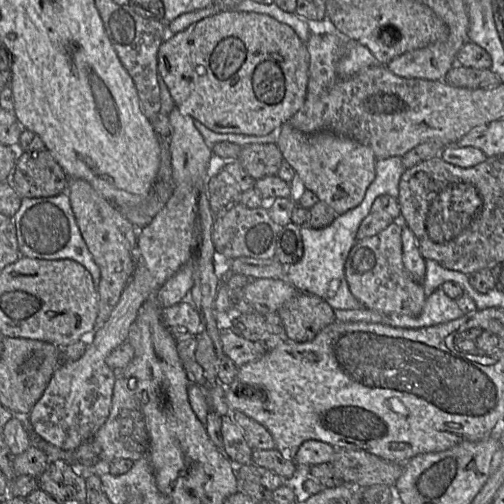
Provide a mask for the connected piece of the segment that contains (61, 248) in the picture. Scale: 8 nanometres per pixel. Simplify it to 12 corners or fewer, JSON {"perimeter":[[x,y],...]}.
{"perimeter":[[67,192],[22,198],[21,256],[76,260],[98,288]]}

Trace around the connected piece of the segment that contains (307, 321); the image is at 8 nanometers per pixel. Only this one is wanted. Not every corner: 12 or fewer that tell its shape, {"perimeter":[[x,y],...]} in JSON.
{"perimeter":[[298,292],[277,312],[288,339],[312,340],[336,321],[318,296]]}

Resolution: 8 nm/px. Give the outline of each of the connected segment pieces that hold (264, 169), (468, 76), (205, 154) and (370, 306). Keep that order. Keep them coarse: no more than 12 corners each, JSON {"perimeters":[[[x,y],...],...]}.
{"perimeters":[[[249,144],[237,161],[255,180],[277,176],[276,144]],[[454,65],[443,80],[469,89],[502,83],[490,69]],[[176,106],[174,192],[139,229],[136,268],[110,316],[60,363],[28,414],[76,449],[106,421],[144,301],[197,251],[213,154]],[[402,222],[356,241],[344,265],[368,310],[418,316]]]}

